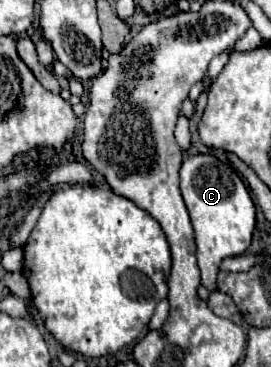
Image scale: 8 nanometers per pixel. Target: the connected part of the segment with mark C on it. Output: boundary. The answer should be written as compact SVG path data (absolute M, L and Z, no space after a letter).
M197 154L183 160L181 194L195 230L201 284L213 292L221 260L227 256L241 256L251 246L255 230L255 204L237 170L213 154Z

